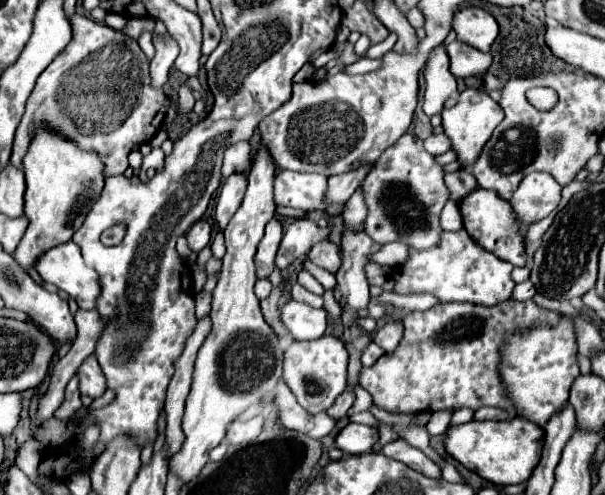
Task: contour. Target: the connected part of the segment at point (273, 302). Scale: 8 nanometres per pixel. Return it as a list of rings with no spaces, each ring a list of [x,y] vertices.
[[[281,284],[279,288],[273,288],[271,294],[269,294],[269,298],[261,300],[263,318],[265,318],[265,322],[273,328],[273,332],[275,332],[279,338],[289,336],[289,332],[285,330],[285,326],[281,326],[281,320],[279,320],[279,314],[277,314],[277,310],[279,310],[279,298],[281,298],[283,290],[285,290],[285,284]]]

